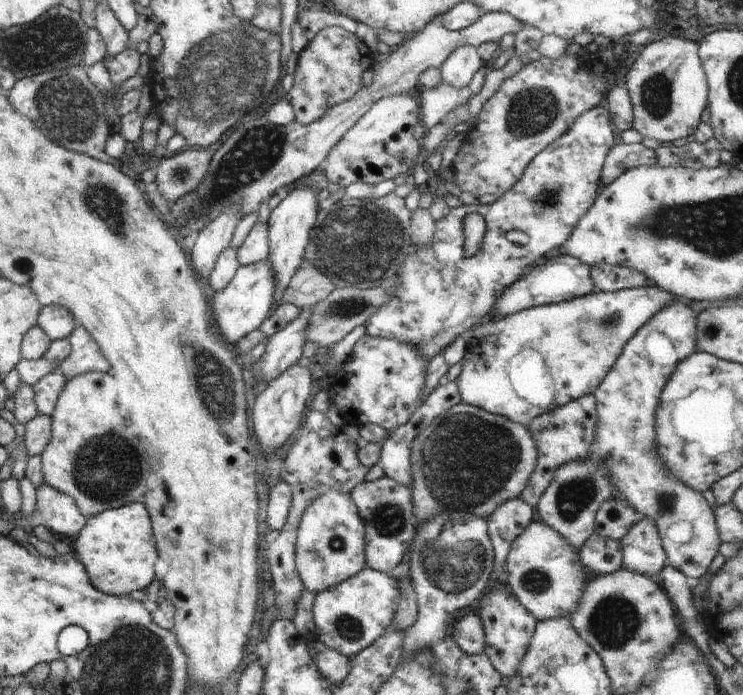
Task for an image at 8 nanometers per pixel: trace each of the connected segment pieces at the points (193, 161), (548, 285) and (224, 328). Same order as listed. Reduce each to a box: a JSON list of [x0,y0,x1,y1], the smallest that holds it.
[[153,148,212,203],[490,260,594,318],[211,261,276,347]]

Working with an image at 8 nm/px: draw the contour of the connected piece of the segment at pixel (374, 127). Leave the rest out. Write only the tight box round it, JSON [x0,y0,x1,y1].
[322,94,423,188]

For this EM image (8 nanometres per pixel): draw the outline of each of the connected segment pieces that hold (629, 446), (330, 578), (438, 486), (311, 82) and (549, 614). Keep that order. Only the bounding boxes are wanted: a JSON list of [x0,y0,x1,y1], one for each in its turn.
[[590,297,720,579],[295,490,367,595],[410,401,536,524],[284,26,373,126],[505,521,590,621]]

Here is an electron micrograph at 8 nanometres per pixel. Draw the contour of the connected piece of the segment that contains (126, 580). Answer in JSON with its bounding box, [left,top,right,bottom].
[71,503,159,597]

